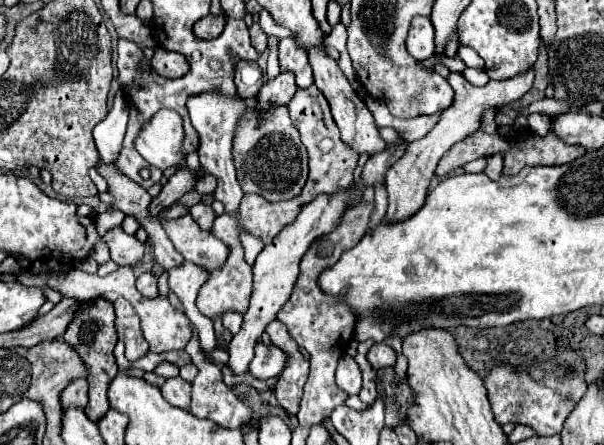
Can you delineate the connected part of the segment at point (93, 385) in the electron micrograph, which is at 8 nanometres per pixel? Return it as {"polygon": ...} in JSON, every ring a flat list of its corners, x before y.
{"polygon":[[97,298,95,308,87,308,87,312,79,312,79,316,75,316,75,320,65,330,63,338,67,344,71,344,79,352,79,356,83,356,83,362,87,364,87,370,89,370,89,376,87,376,89,404,85,406,85,414,89,420,97,422,109,410,107,388,119,372,119,368,115,364,115,356,113,356,113,348,117,344,117,334,115,334,115,324,113,324,113,304,103,300,103,298]]}

